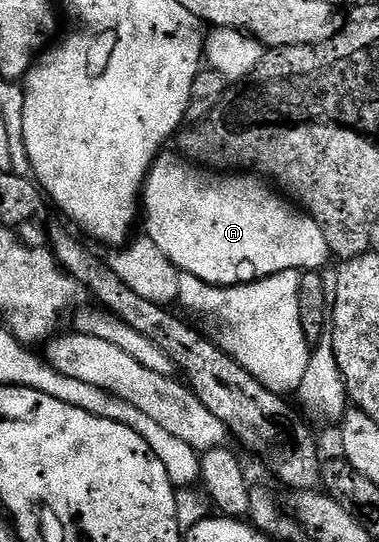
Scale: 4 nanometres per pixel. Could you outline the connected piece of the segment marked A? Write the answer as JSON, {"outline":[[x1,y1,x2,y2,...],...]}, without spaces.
{"outline":[[170,150,163,151,154,160,150,167,150,173,146,175,146,183,142,185,142,199,140,201,140,216,146,219,145,235,152,242,160,246,160,250,175,264,179,272,187,272,196,278,200,278,204,284,212,284,215,288,235,288,238,284,254,284,257,280,263,280,269,276,275,276,281,272,317,272,325,269,332,260,332,253,328,246,328,238,324,238,324,230,305,212,299,210,289,199,283,198,267,181,254,174,219,174,214,170,207,170,197,164,190,163,181,155,173,156]]}

